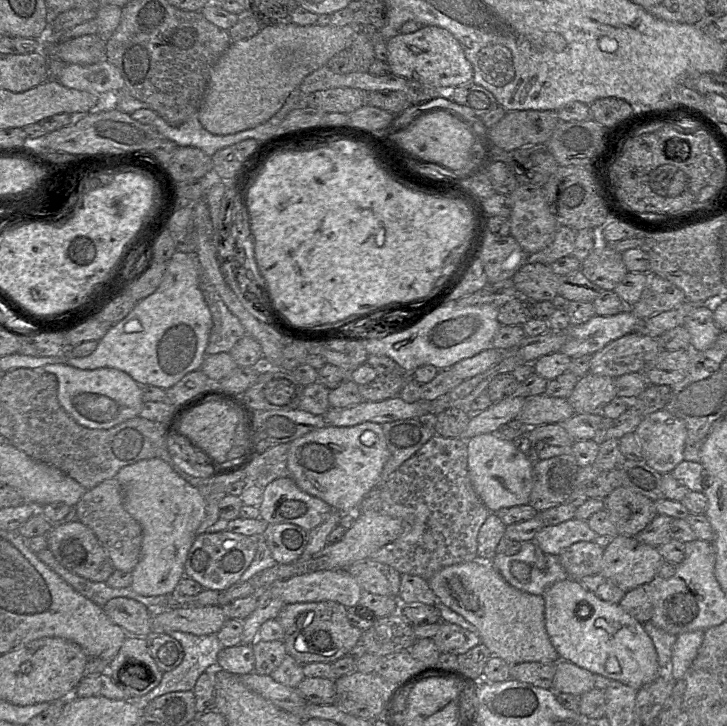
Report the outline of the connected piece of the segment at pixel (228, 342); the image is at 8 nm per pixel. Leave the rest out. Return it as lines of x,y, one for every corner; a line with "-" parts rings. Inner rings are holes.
200,273
200,290
212,316
212,328
205,349
205,355
217,353
229,353
232,347
246,335
246,330
239,319
228,309
213,285
202,279

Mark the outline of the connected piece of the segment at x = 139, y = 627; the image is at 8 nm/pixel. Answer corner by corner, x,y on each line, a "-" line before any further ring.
114,598
105,604
103,609
129,636
147,637
152,633
152,614
134,599

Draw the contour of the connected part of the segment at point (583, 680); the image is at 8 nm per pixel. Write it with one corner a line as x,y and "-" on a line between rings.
559,659
552,682
556,693
568,693
581,696
594,687
594,674
571,662

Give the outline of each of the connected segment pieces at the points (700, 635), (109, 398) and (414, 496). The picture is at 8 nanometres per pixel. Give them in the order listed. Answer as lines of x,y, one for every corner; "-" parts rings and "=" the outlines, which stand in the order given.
697,630
676,636
672,646
671,679
682,679
698,654
704,638
704,631
=
47,364
35,368
35,371
56,376
60,405
78,424
89,429
109,429
137,417
144,403
139,383
119,369
83,370
68,364
=
440,435
432,436
413,456
406,460
398,469
390,476
390,478
379,485
380,487
380,512
400,518
403,522
403,533
394,541
380,548
377,552
372,554
370,562
376,565
387,564
396,569
401,574
409,574
413,576
420,576
421,578
428,580
440,569
464,562
470,562
477,559
477,537
478,532
486,521
488,515
491,513
480,498
477,496
470,482
467,468
467,440
462,438
442,437

